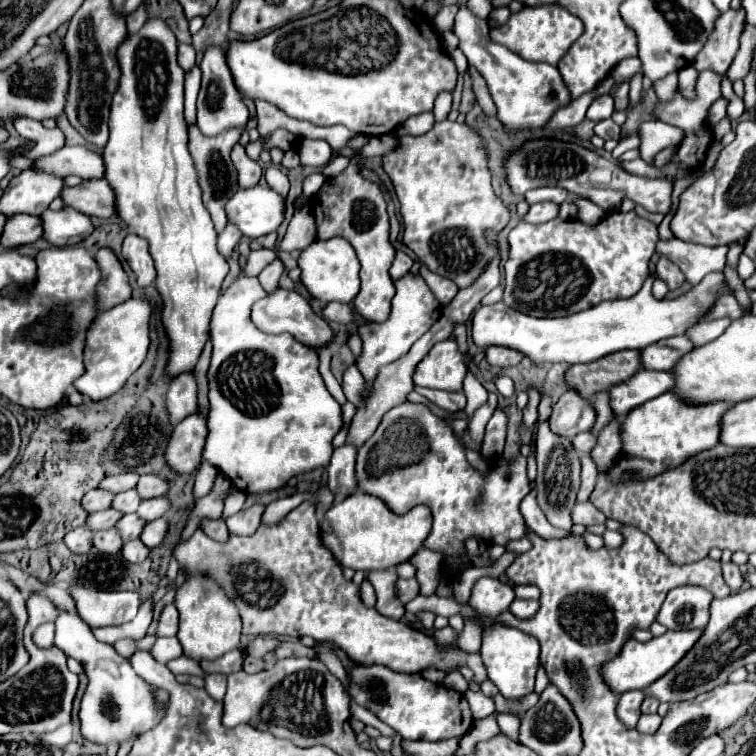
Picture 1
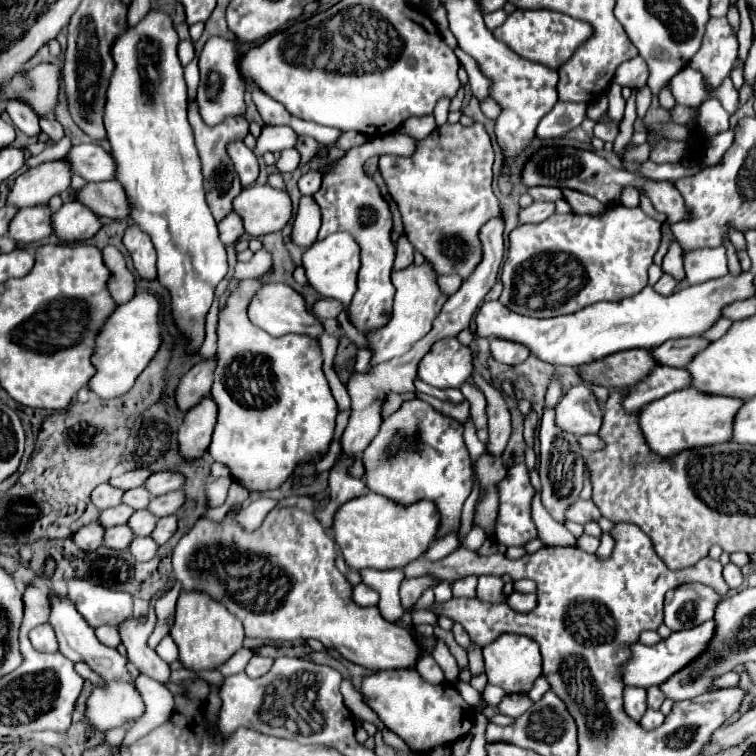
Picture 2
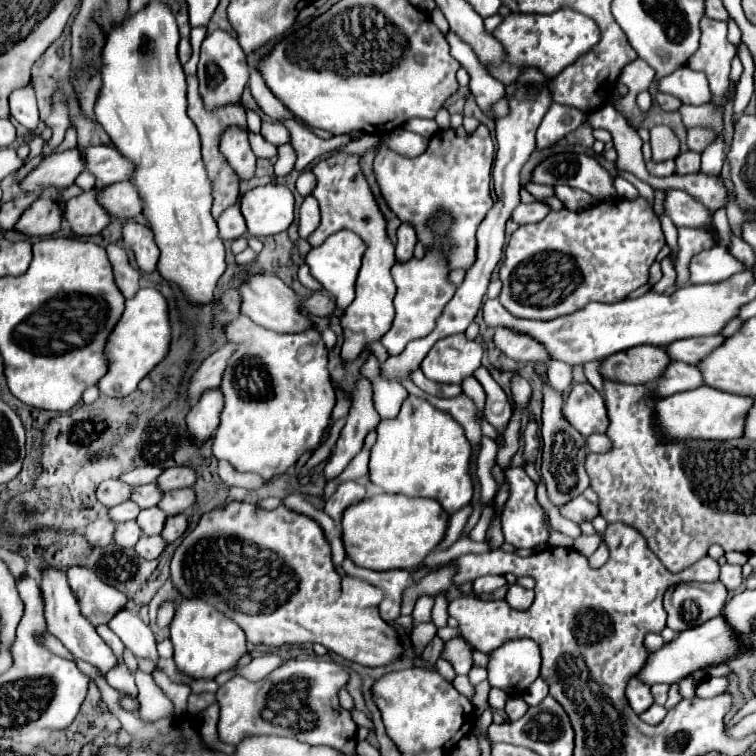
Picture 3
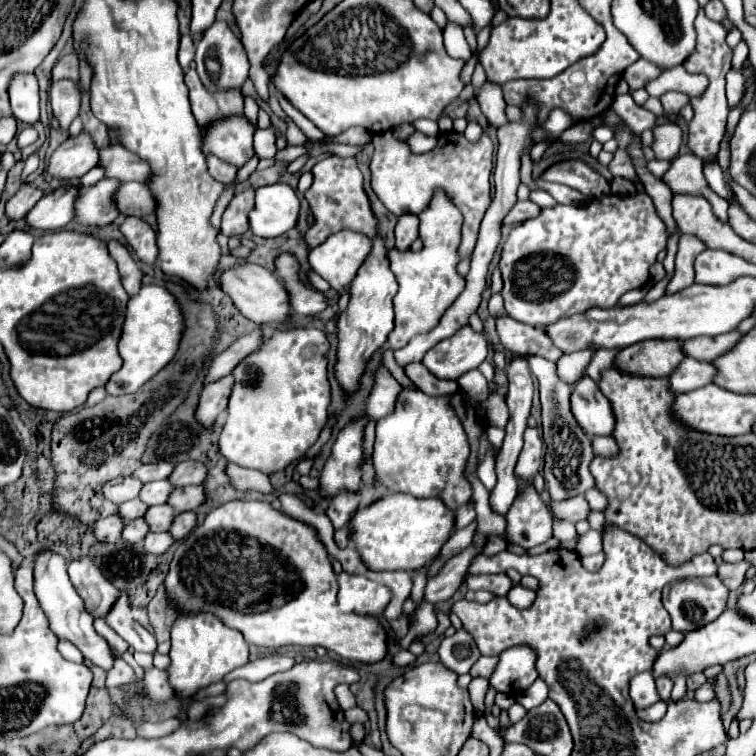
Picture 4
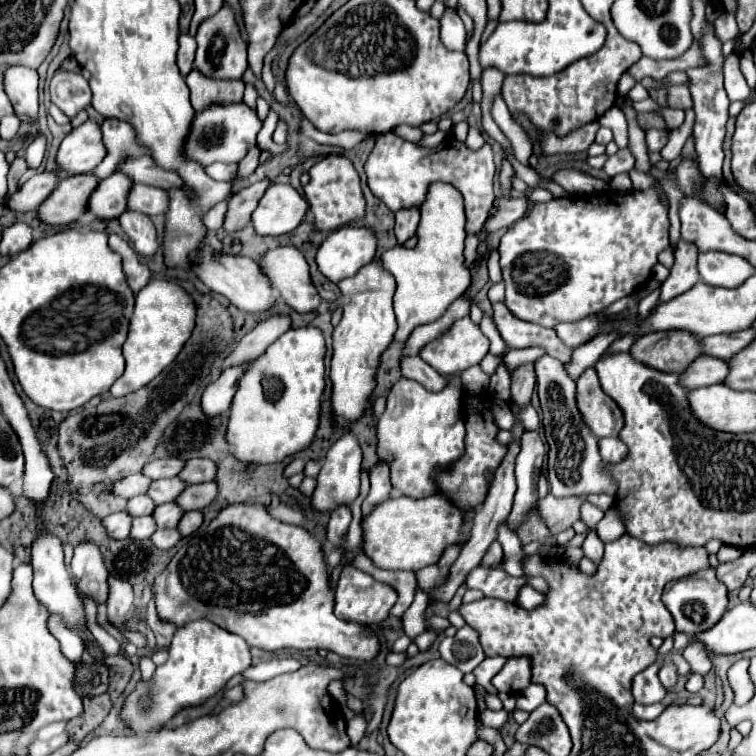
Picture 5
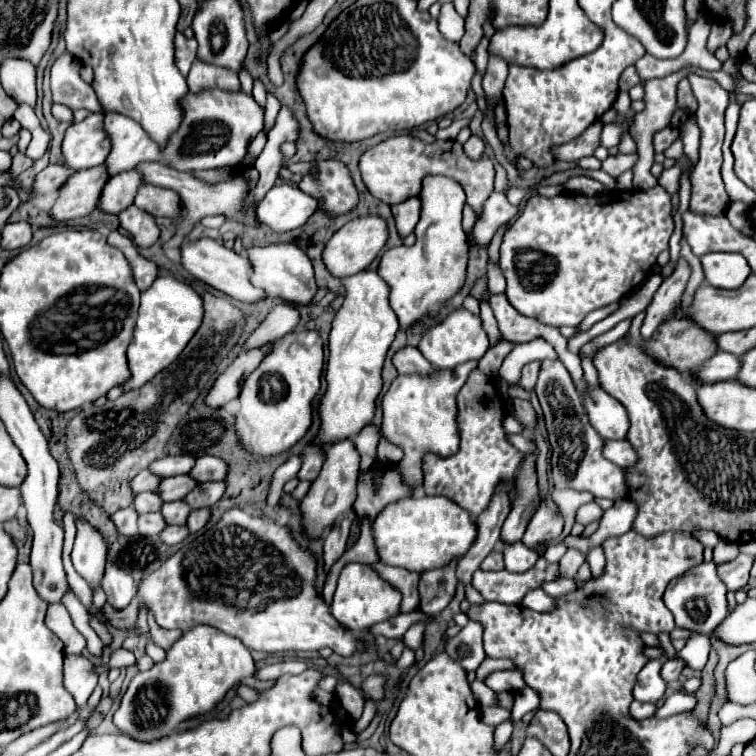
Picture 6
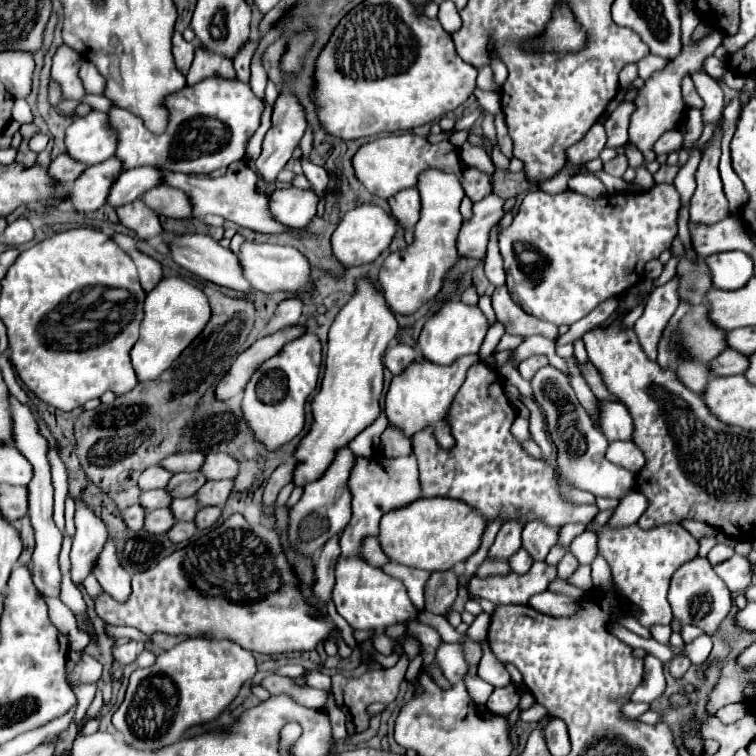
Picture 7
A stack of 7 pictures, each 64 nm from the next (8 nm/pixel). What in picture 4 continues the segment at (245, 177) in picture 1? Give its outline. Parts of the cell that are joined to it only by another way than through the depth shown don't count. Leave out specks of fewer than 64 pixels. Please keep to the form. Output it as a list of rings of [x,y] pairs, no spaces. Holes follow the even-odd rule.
[[[234,116],[232,120],[214,124],[214,128],[208,128],[208,132],[202,134],[202,152],[212,152],[220,156],[220,160],[242,168],[254,156],[252,136],[254,126],[244,116]]]

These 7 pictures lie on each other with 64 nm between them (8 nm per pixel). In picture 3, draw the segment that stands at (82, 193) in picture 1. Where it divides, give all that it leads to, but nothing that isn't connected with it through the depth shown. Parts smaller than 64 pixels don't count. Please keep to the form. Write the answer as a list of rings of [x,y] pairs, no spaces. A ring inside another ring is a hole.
[[[116,182],[108,186],[96,186],[96,200],[98,204],[112,216],[130,220],[142,212],[142,204],[138,198],[136,188],[130,182]]]

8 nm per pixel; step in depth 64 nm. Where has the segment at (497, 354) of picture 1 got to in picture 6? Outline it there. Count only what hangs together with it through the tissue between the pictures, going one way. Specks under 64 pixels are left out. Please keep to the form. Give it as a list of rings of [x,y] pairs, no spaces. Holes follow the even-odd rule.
[[[490,296],[490,306],[494,310],[494,316],[498,320],[498,328],[504,336],[504,340],[512,342],[512,344],[524,344],[524,342],[532,342],[536,338],[544,338],[548,344],[552,344],[552,348],[558,354],[558,360],[568,368],[568,372],[572,374],[572,380],[576,380],[576,388],[582,394],[584,392],[584,380],[582,380],[582,368],[580,368],[580,358],[578,354],[568,352],[568,342],[564,340],[564,336],[560,336],[558,328],[554,326],[544,326],[538,320],[520,316],[506,300],[506,296]]]

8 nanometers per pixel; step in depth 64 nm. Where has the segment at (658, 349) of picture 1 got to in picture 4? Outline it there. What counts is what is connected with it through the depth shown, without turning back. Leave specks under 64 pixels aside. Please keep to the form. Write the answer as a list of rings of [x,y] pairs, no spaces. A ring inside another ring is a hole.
[[[728,332],[728,334],[720,334],[720,336],[698,336],[692,340],[684,340],[680,344],[680,350],[686,358],[694,358],[700,362],[710,362],[716,356],[724,354],[736,340],[740,338],[740,332]]]

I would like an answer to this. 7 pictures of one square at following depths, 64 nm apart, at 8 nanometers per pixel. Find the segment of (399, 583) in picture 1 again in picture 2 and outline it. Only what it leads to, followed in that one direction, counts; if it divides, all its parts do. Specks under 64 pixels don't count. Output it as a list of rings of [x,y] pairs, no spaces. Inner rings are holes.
[[[422,576],[422,578],[412,578],[412,580],[404,580],[400,586],[400,598],[404,606],[414,606],[420,598],[420,594],[432,586],[438,584],[438,580],[434,576]]]

